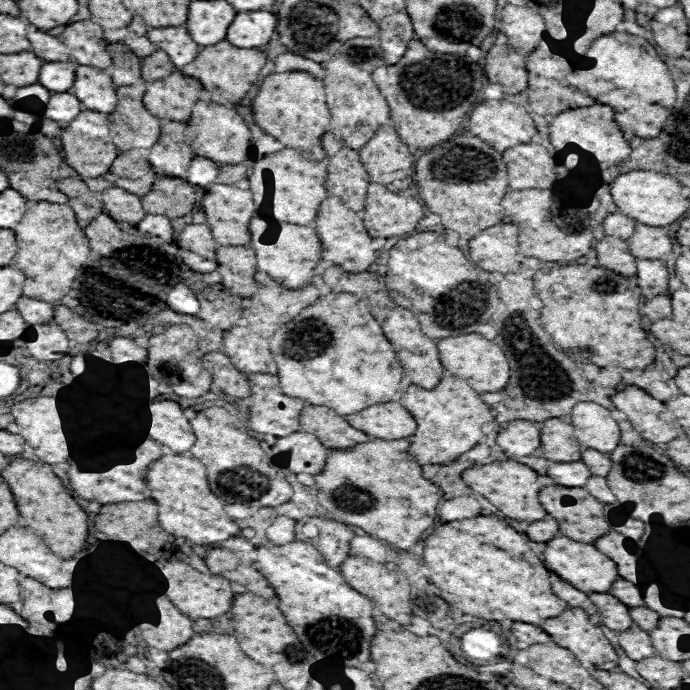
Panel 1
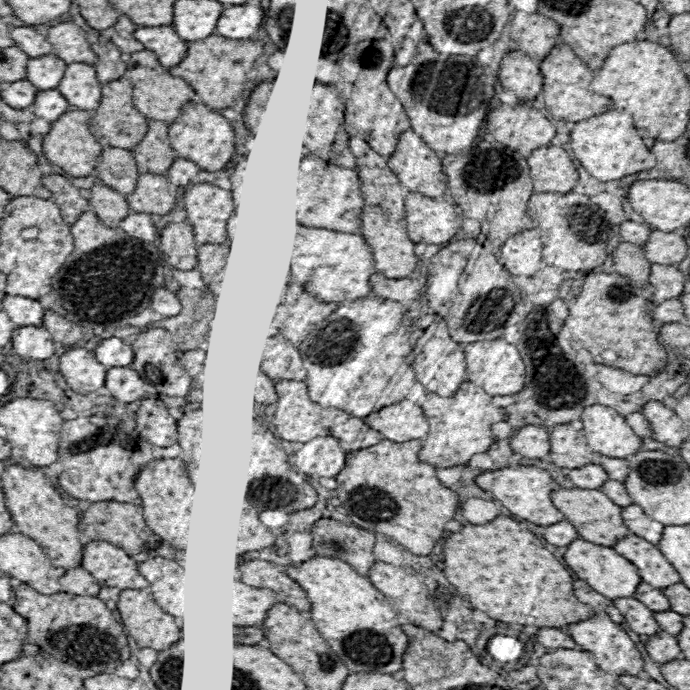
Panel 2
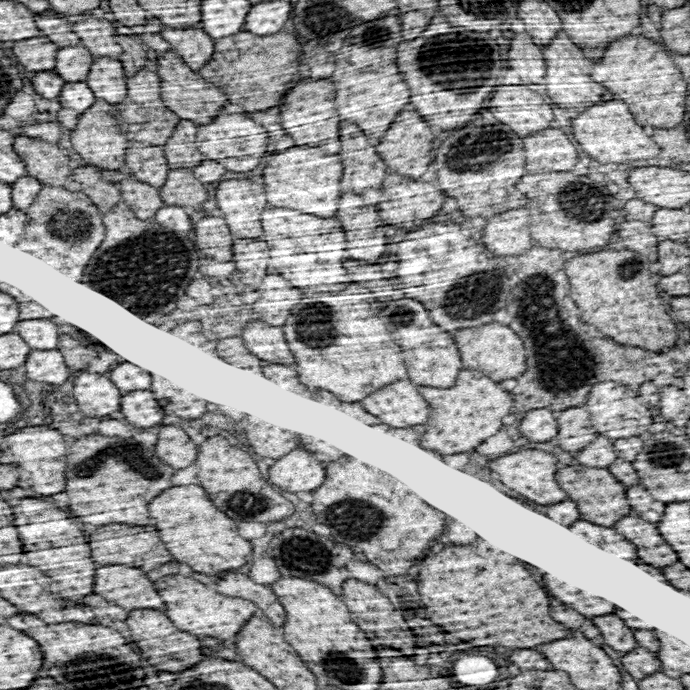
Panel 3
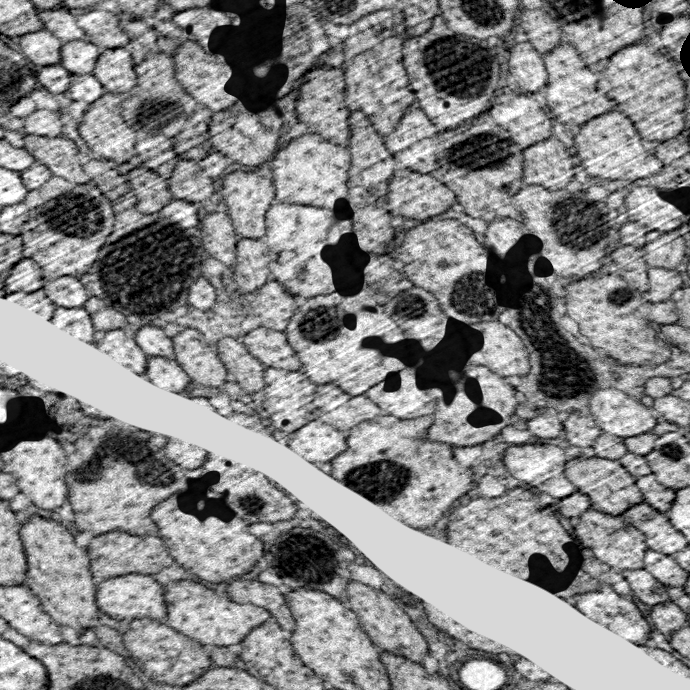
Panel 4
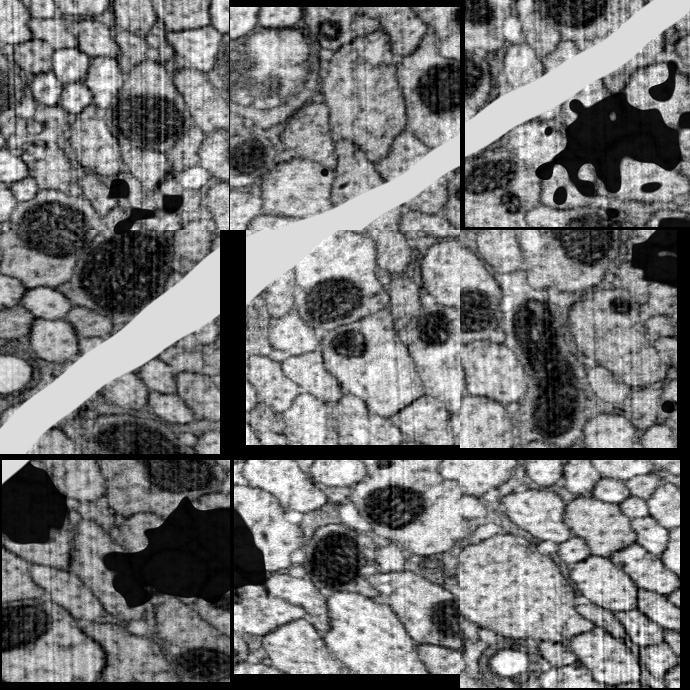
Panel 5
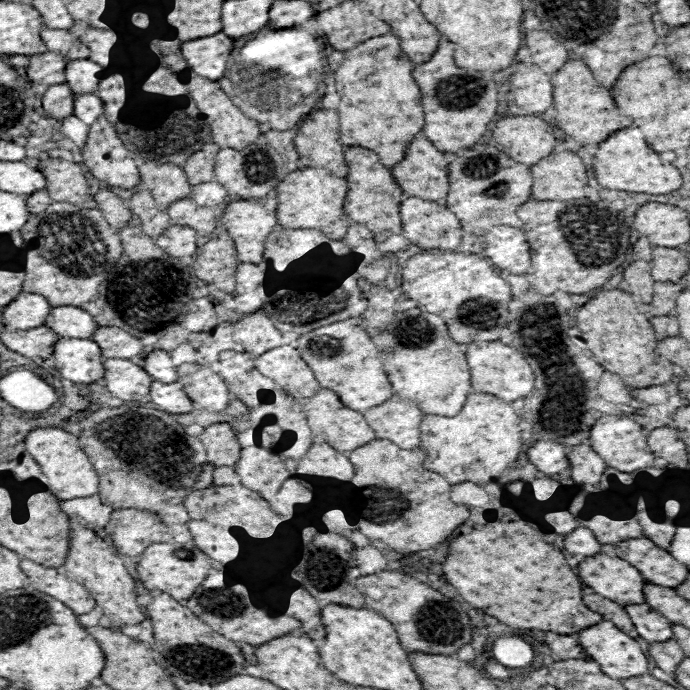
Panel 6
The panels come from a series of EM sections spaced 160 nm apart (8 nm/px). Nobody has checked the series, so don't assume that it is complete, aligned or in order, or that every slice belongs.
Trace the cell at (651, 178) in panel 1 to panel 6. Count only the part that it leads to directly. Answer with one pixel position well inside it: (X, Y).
(664, 225)

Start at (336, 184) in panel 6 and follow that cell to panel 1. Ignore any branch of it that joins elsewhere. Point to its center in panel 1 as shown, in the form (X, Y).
(285, 186)

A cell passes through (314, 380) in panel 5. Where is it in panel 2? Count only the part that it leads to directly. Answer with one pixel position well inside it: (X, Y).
(281, 360)

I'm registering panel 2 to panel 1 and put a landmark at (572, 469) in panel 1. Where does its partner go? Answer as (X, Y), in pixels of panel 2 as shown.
(581, 470)

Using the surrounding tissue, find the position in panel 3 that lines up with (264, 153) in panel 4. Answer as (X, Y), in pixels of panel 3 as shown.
(259, 165)

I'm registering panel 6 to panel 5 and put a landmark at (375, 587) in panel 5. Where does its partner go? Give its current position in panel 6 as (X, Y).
(360, 587)

